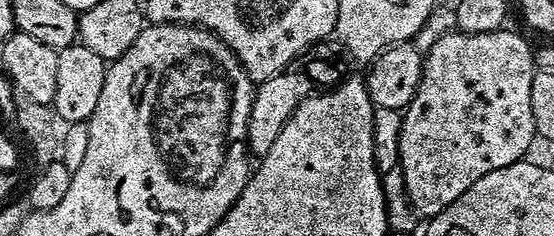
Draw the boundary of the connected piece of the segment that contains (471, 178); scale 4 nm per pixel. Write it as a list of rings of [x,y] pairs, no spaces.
[[[455,29],[425,52],[420,89],[416,89],[416,97],[412,97],[402,117],[398,158],[410,204],[419,216],[438,215],[456,197],[468,193],[484,173],[527,158],[526,150],[536,140],[532,117],[534,53],[535,48],[524,36],[509,29],[471,35]]]

